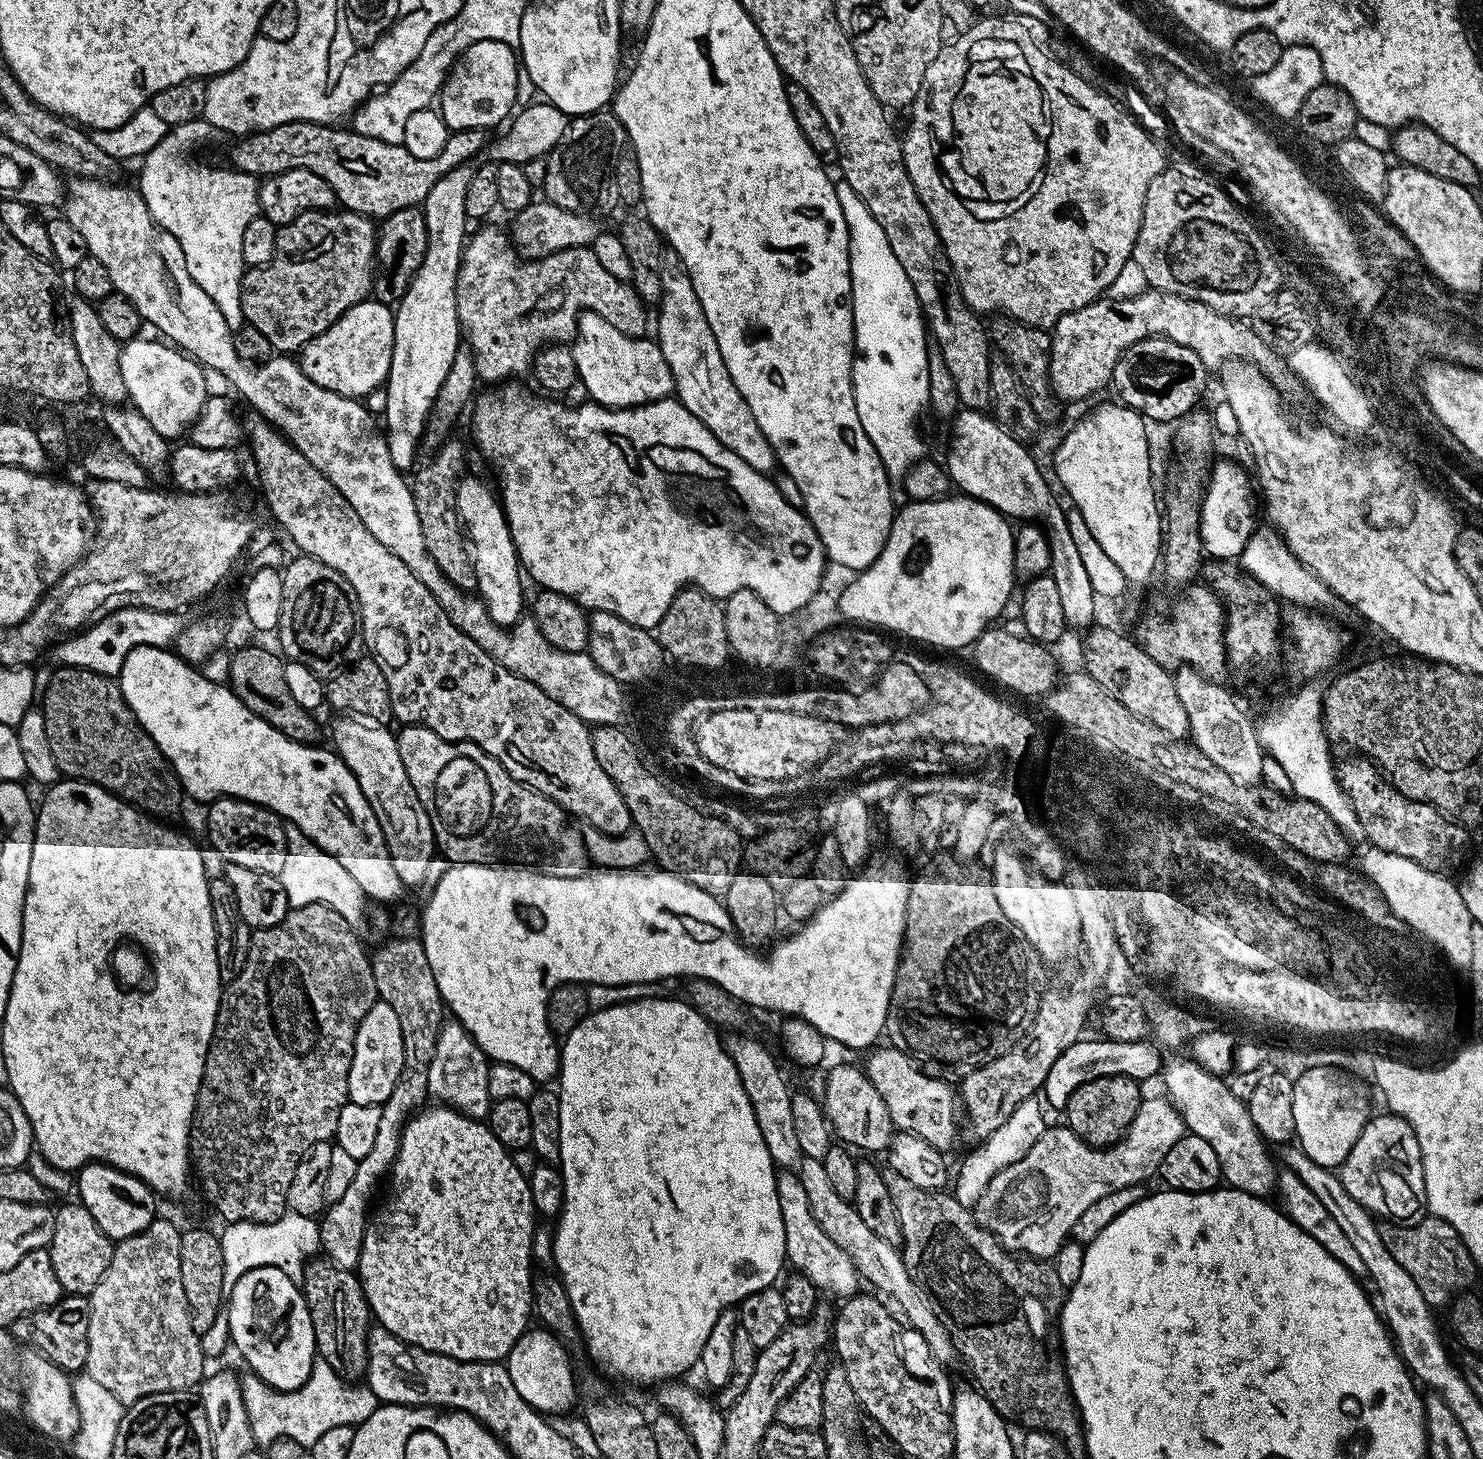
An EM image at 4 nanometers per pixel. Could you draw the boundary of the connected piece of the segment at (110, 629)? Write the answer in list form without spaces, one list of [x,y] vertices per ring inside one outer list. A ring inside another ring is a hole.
[[[138,607],[120,608],[117,612],[109,612],[87,628],[61,639],[51,649],[53,665],[85,668],[103,676],[119,677],[122,662],[126,662],[126,654],[130,654],[130,650],[138,646],[168,648],[182,631],[180,618],[171,612],[151,612],[148,608]]]

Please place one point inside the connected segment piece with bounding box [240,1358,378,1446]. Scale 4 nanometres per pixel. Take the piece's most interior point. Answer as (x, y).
(325, 1400)

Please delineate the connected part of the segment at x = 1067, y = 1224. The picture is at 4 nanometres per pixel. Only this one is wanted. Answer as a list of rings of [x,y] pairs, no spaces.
[[[1066,1126],[1045,1127],[1038,1142],[1034,1142],[1034,1146],[1030,1146],[1030,1150],[1022,1158],[1018,1158],[1018,1162],[1006,1166],[1006,1170],[990,1178],[990,1186],[982,1190],[982,1196],[978,1198],[974,1209],[976,1221],[1013,1254],[1024,1258],[1052,1258],[1071,1237],[1072,1227],[1082,1218],[1084,1210],[1111,1191],[1136,1184],[1136,1176],[1144,1172],[1144,1156],[1148,1156],[1148,1152],[1136,1152],[1136,1156],[1132,1156],[1132,1144],[1140,1140],[1140,1132],[1144,1132],[1144,1128],[1136,1128],[1136,1136],[1132,1136],[1132,1131],[1127,1128],[1124,1135],[1128,1140],[1121,1136],[1107,1148],[1093,1148]]]

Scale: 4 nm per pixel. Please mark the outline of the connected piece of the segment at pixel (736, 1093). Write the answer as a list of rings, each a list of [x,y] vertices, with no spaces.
[[[632,1000],[609,1008],[589,1011],[584,1020],[563,1037],[560,1049],[558,1091],[560,1093],[560,1163],[564,1178],[564,1207],[555,1221],[552,1238],[552,1260],[555,1271],[564,1283],[572,1303],[583,1343],[588,1343],[592,1356],[605,1368],[609,1377],[629,1380],[632,1384],[659,1385],[672,1382],[687,1368],[697,1367],[702,1346],[718,1314],[739,1305],[744,1297],[777,1283],[780,1271],[786,1268],[786,1230],[782,1226],[782,1210],[778,1206],[776,1178],[778,1169],[766,1150],[762,1130],[754,1118],[750,1098],[738,1078],[738,1070],[730,1058],[725,1041],[715,1027],[692,1007],[680,1000]]]

